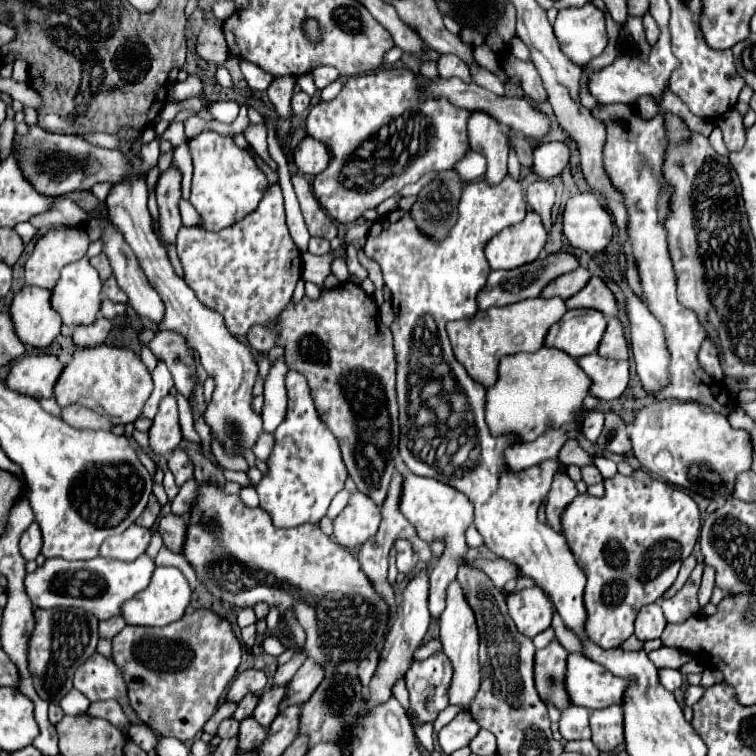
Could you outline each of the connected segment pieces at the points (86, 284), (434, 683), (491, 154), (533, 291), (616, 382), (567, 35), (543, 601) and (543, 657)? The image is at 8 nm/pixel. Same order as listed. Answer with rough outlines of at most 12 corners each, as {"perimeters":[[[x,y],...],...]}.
{"perimeters":[[[81,258],[59,272],[51,306],[67,326],[99,316],[101,286]],[[437,652],[407,670],[411,708],[419,722],[449,704],[451,660]],[[487,112],[467,120],[471,148],[485,154],[485,180],[507,174],[507,134]],[[551,254],[511,272],[491,272],[479,310],[535,298],[579,264]],[[581,356],[597,400],[619,398],[629,384],[629,362]],[[591,2],[559,10],[561,52],[585,66],[607,46],[605,16]],[[535,586],[509,594],[517,630],[535,638],[555,612]],[[553,640],[535,654],[535,686],[565,710],[567,650]]]}

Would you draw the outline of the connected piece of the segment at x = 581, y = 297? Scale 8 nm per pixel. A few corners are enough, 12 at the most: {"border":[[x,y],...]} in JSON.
{"border":[[593,276],[583,290],[565,300],[567,308],[593,308],[617,314],[605,282]]}

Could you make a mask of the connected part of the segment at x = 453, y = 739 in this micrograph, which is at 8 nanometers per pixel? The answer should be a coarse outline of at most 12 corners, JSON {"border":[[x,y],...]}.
{"border":[[459,712],[441,728],[445,754],[469,746],[479,724],[469,712]]}

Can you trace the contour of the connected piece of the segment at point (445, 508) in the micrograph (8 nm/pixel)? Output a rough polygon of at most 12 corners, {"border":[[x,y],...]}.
{"border":[[403,472],[399,510],[421,540],[445,538],[429,574],[439,618],[467,550],[473,504],[435,478]]}

